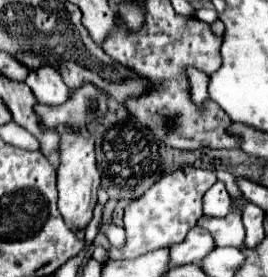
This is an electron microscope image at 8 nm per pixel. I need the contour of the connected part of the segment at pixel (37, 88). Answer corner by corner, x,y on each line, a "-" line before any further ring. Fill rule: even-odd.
42,65
38,69
32,69
26,77
26,85
30,85
36,99
46,105
60,105
70,95
70,89
62,81
60,71
52,65

